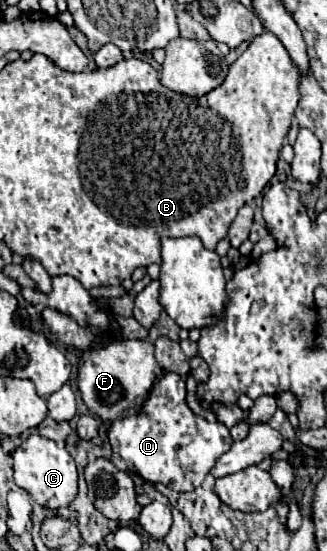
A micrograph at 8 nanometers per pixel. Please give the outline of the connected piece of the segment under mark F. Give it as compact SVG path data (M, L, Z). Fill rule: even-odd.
M111 337L109 345L103 349L91 349L83 353L83 365L79 365L79 389L85 405L99 415L107 425L129 413L135 413L155 379L163 375L151 341L119 341Z

